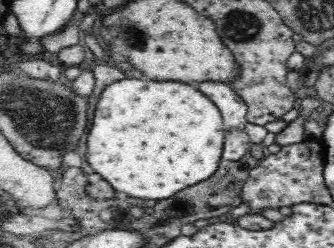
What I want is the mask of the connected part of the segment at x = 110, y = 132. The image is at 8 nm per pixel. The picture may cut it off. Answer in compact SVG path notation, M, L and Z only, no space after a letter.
M124 78L106 86L96 106L94 124L86 142L88 164L106 182L114 186L116 192L128 194L128 198L142 200L164 200L178 196L184 188L202 184L218 170L224 152L226 130L218 108L198 90L182 82L150 82Z

